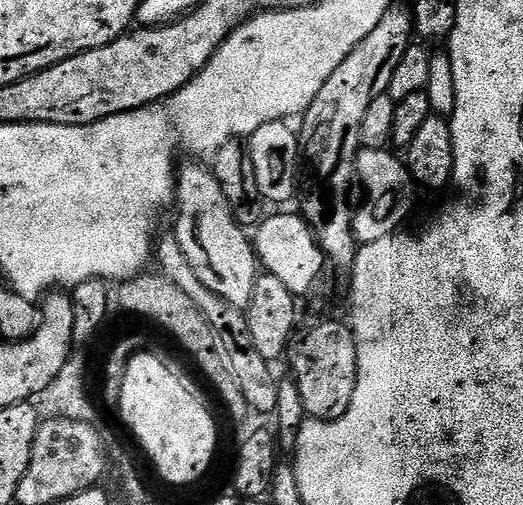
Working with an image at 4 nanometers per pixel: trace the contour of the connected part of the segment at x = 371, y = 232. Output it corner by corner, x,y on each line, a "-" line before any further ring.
361,147
356,154
356,174
362,188
364,184
364,201
355,205
352,214
352,229
357,245
378,242
378,238
393,235
412,212
418,185
407,163
390,153
382,148

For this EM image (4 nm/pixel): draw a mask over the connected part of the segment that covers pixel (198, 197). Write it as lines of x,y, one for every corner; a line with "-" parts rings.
188,162
192,164
180,164
178,168
178,179
176,181
176,198
174,201
176,212
176,232
174,239
178,242
178,246
182,250
182,254
186,254
186,262
190,262
190,266
194,266
194,274
198,274
198,278
202,278
203,284
210,286
210,290
214,290
214,294
218,294
218,298
226,298
226,302
230,302
230,306
244,310
247,309
250,298
254,298
254,286
256,285
256,277
258,275
258,257
253,241
248,236
245,229
228,209
226,202
226,194
222,194
222,186
218,182
215,171
211,167
203,168
203,163

